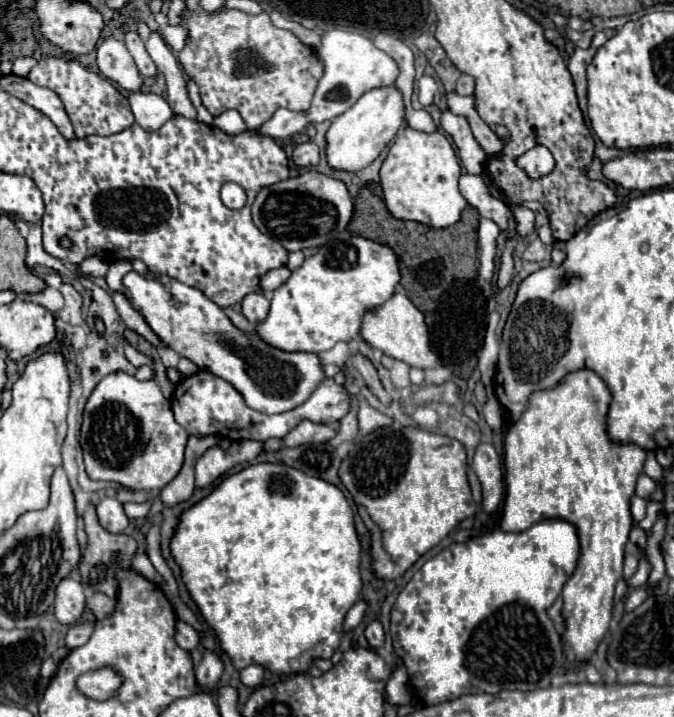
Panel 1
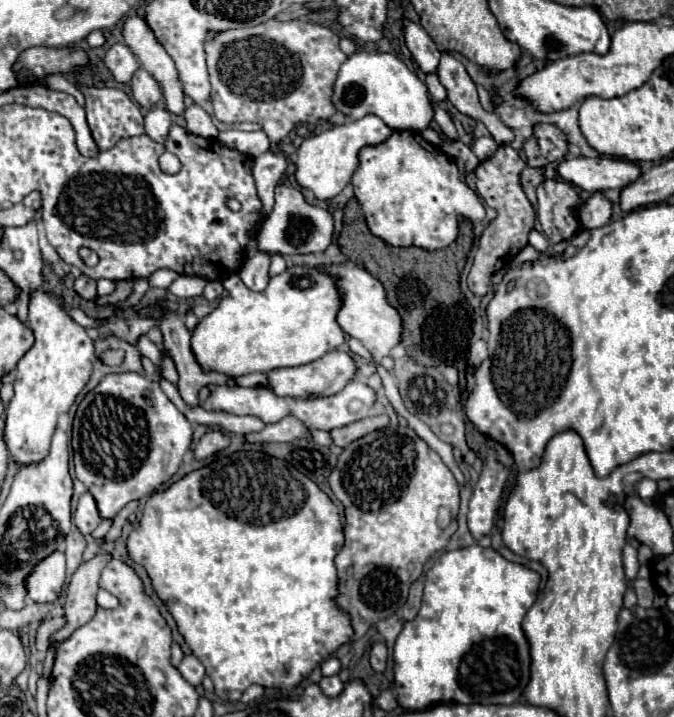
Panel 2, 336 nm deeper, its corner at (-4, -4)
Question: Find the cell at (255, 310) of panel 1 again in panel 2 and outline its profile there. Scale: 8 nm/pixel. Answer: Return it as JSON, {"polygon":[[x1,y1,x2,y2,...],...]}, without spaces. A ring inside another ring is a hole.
{"polygon":[[257,252,255,256,251,256,243,268,239,270,239,278,243,280,243,284,253,290,253,292,263,292,269,284,269,276,267,276,267,270,269,270,269,254,263,254,263,252]]}

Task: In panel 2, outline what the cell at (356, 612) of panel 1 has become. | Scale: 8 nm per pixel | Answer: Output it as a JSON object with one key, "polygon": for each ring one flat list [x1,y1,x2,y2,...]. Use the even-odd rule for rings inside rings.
{"polygon":[[331,656,331,658,327,658,327,660,323,662,321,670,323,670,323,676,339,674,339,670,341,670,341,660,339,660,339,658,335,658,335,656]]}

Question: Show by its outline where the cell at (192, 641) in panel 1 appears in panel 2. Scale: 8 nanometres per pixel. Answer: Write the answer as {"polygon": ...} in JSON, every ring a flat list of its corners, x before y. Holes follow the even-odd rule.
{"polygon":[[187,654,181,664,179,664,179,672,183,674,183,678,193,684,193,686,199,686,203,676,205,676,205,666,193,656,193,654]]}

